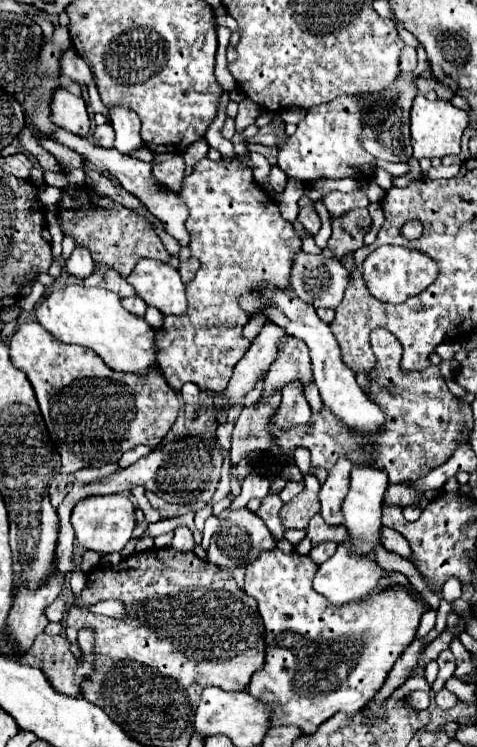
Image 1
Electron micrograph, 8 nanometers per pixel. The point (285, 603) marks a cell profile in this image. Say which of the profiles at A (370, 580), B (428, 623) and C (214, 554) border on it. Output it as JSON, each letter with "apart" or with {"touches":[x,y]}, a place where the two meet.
{"A":{"touches":[328,600]},"B":{"touches":[418,623]},"C":{"touches":[260,554]}}

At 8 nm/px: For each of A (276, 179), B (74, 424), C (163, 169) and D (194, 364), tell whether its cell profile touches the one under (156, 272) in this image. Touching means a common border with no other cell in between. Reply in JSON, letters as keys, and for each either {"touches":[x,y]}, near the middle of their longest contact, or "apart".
{"A":"apart","B":"apart","C":"apart","D":{"touches":[186,305]}}

